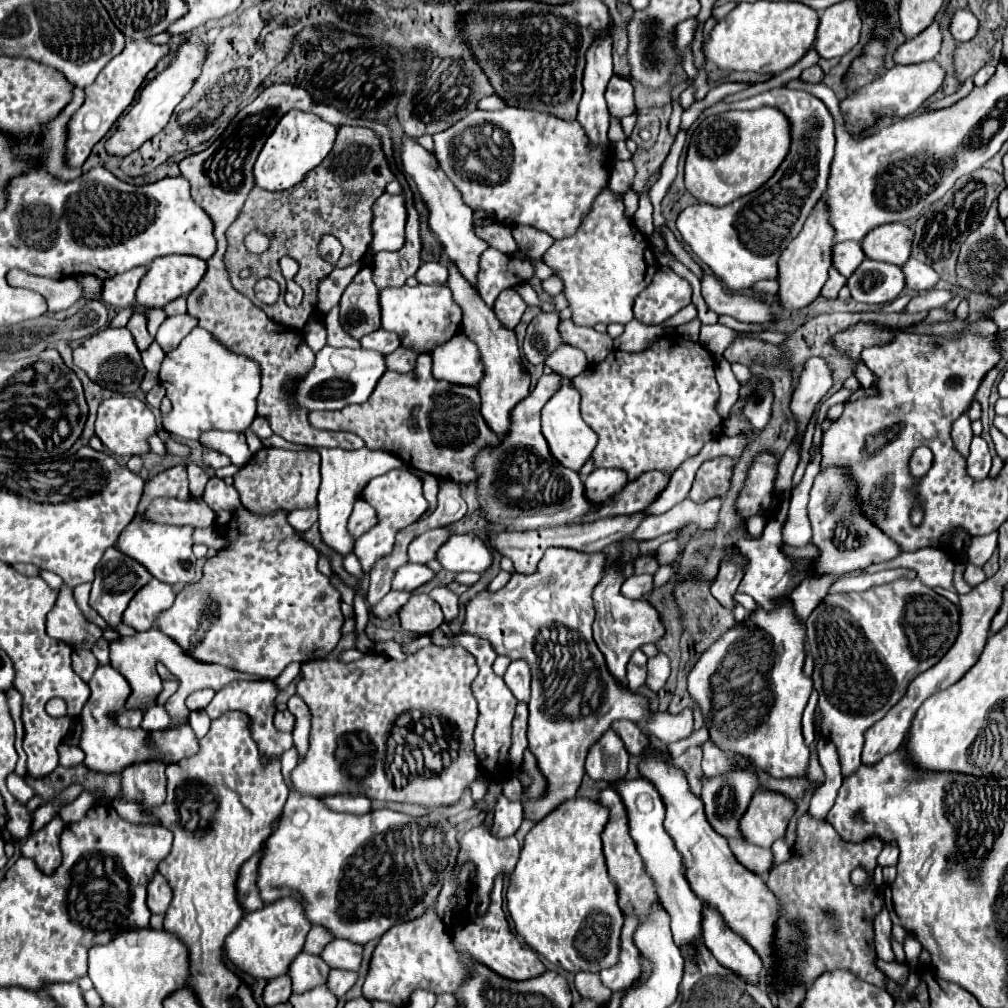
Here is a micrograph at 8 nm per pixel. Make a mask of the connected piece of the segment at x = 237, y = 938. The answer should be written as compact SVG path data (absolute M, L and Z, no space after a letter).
M280 898L254 914L246 914L236 930L228 934L224 942L224 954L236 966L236 970L252 978L270 980L286 974L290 962L302 950L308 930L310 922L306 920L302 906L294 898Z

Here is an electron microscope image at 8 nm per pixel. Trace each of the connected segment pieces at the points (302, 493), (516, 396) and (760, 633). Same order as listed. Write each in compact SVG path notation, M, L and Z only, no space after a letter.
M262 448L234 476L234 488L238 490L242 504L256 512L274 512L280 508L282 510L316 508L318 482L320 482L320 462L318 452L314 450L294 452L280 448Z
M446 258L446 268L448 272L448 288L452 290L454 302L462 308L462 324L460 330L476 342L480 356L482 356L482 364L484 364L484 376L478 382L478 390L480 390L480 398L482 398L482 416L486 418L486 424L502 438L502 434L506 434L508 424L510 424L510 410L528 394L530 390L530 374L522 364L522 354L516 342L516 334L510 328L504 328L492 308L488 308L478 290L460 274L458 266Z
M778 598L776 608L764 610L758 606L742 622L736 622L724 632L694 664L688 674L688 692L704 716L710 740L728 754L738 754L752 762L754 768L768 772L774 778L804 776L808 770L810 750L802 738L800 718L814 690L812 680L802 674L806 658L806 626L794 612L790 598Z

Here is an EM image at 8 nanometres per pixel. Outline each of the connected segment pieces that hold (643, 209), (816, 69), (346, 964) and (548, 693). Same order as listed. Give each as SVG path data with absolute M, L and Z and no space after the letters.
M640 192L638 194L638 210L634 212L634 224L636 228L644 234L650 236L654 232L654 224L652 224L652 202L648 198L648 192Z
M818 64L802 70L802 74L800 74L800 78L802 78L802 80L808 80L808 82L820 82L822 76L824 76L824 72L822 72L822 68L820 68Z
M332 940L326 946L326 950L322 950L320 958L330 968L356 972L360 968L360 962L362 962L362 946L354 944L350 940Z
M550 546L550 548L544 552L544 556L542 556L542 560L540 560L540 564L538 564L538 570L536 570L534 574L518 574L518 572L516 572L516 574L512 574L512 578L508 580L508 584L506 584L504 588L500 588L500 590L496 590L496 592L490 592L490 590L486 588L486 590L478 592L476 596L472 596L470 602L466 602L466 616L464 616L462 632L472 634L472 636L482 638L482 640L488 640L488 642L492 644L492 648L496 650L496 654L508 656L510 660L526 660L528 666L530 666L530 670L532 670L532 696L530 696L530 702L528 702L528 710L530 710L530 718L528 718L528 750L536 756L538 768L540 768L542 776L546 778L546 792L544 792L544 796L536 798L536 800L524 802L524 818L528 818L528 820L532 820L532 822L540 822L544 816L548 816L552 810L556 810L562 802L566 802L566 800L570 800L570 798L576 796L576 790L578 790L578 786L580 786L580 782L582 782L582 778L584 778L584 774L586 774L586 770L584 770L586 756L588 756L590 748L598 742L598 738L610 728L610 722L614 722L614 720L632 720L632 722L636 722L636 724L644 724L644 732L646 732L646 734L652 734L652 736L656 736L658 740L662 740L662 742L666 742L666 744L672 744L672 742L676 742L676 740L686 738L686 736L692 734L692 710L690 710L690 708L686 708L686 710L680 712L678 716L672 716L672 714L668 714L668 712L656 712L656 714L654 714L654 712L650 710L650 702L648 702L646 696L632 692L628 686L622 686L622 684L610 674L610 670L608 670L608 666L606 666L606 660L604 660L604 654L598 650L598 646L596 646L596 642L594 642L594 638L592 638L592 622L594 622L596 616L592 592L594 586L600 582L600 578L602 578L602 574L604 574L604 568L606 568L606 556L604 556L604 552L584 554L584 552L570 550L570 548L562 548L562 546Z

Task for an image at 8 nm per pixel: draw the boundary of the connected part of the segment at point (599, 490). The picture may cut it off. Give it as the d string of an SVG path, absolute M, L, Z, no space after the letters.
M596 468L584 480L586 496L594 502L604 502L628 484L628 474L618 468Z

